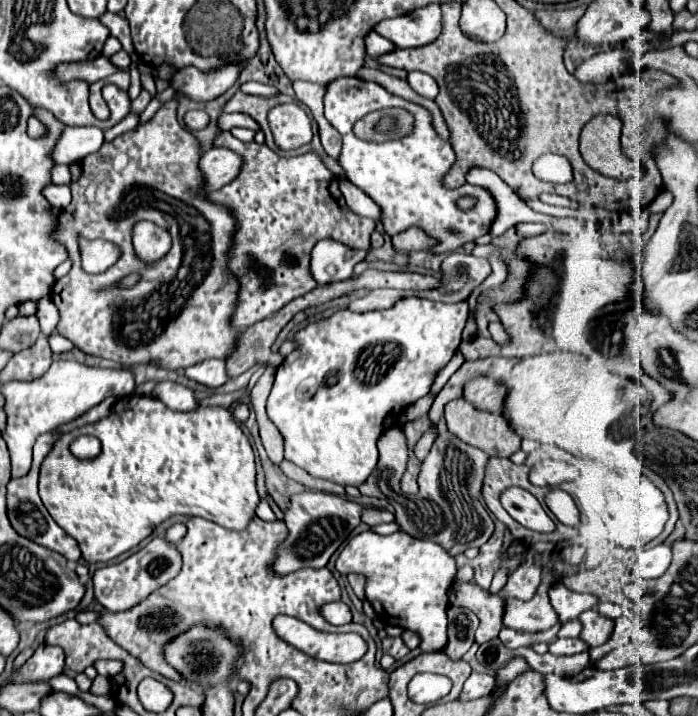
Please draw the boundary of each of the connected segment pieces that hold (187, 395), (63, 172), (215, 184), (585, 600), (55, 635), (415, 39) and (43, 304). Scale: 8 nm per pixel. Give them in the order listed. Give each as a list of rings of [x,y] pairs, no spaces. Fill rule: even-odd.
[[[163,380],[153,388],[151,396],[161,400],[167,408],[171,408],[175,412],[193,412],[193,410],[199,408],[199,404],[193,396],[193,390],[181,386],[179,382]]]
[[[55,165],[51,170],[51,180],[54,184],[66,184],[71,182],[71,173],[68,165]]]
[[[211,148],[199,158],[199,172],[203,172],[201,190],[211,192],[229,184],[241,168],[239,156],[227,148]]]
[[[553,584],[549,588],[549,602],[559,616],[559,622],[569,622],[571,618],[577,618],[581,612],[585,612],[597,604],[595,596],[571,592],[563,584]]]
[[[75,618],[65,620],[61,624],[55,624],[53,628],[47,630],[47,636],[45,636],[45,644],[57,644],[61,646],[65,652],[65,665],[69,669],[76,673],[82,673],[86,669],[86,660],[119,660],[123,662],[123,668],[143,668],[143,672],[151,672],[139,658],[131,656],[127,650],[123,650],[121,646],[117,646],[105,632],[103,627],[94,622],[89,625],[77,624]],[[80,666],[83,669],[80,669]]]
[[[427,4],[397,18],[381,20],[375,32],[391,40],[397,48],[417,48],[433,42],[441,32],[439,4]]]
[[[43,296],[39,300],[35,300],[37,304],[37,320],[41,324],[41,330],[45,336],[53,334],[55,332],[55,326],[59,322],[59,312],[57,312],[57,306],[53,304],[53,300],[49,296]]]

